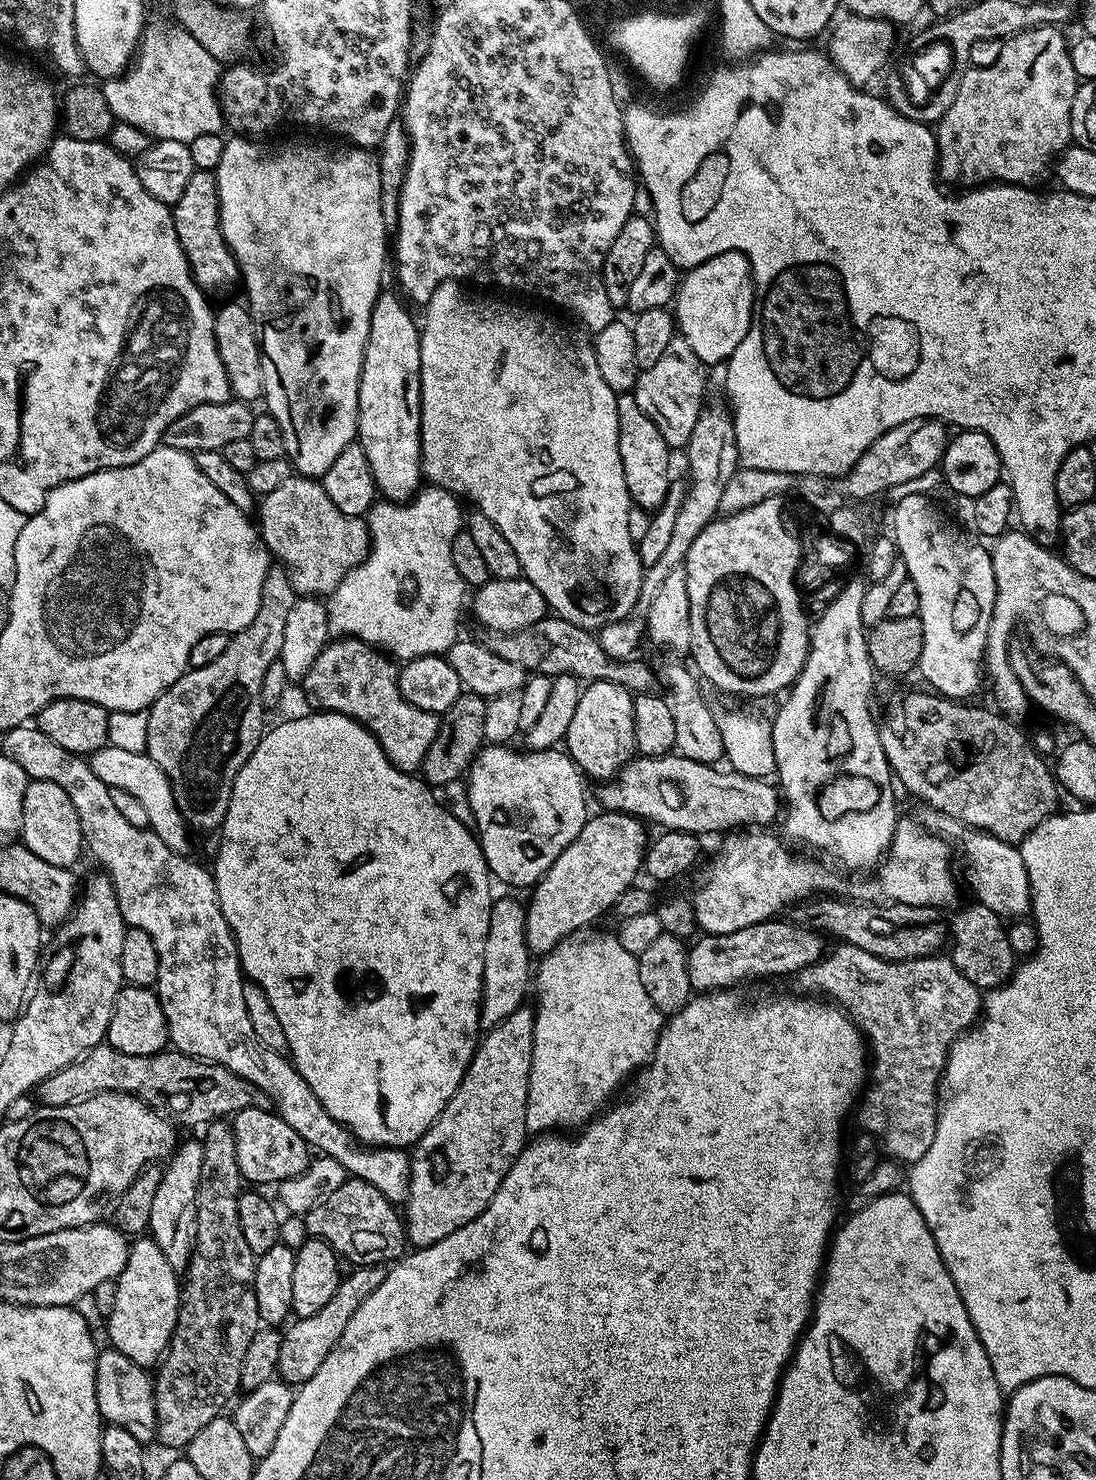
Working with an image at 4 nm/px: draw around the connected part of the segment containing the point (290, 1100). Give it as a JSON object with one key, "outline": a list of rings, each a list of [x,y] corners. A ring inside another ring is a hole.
{"outline":[[[17,726],[9,728],[3,733],[3,755],[8,756],[22,770],[26,770],[29,780],[45,780],[62,786],[66,794],[70,794],[70,802],[74,802],[74,810],[78,810],[78,822],[82,822],[84,843],[87,851],[96,855],[103,871],[112,881],[120,913],[125,925],[138,930],[146,930],[150,938],[154,938],[154,946],[160,955],[158,978],[154,991],[160,998],[160,1004],[166,1014],[168,1023],[168,1038],[174,1045],[175,1051],[185,1052],[187,1056],[197,1056],[200,1060],[209,1060],[215,1064],[226,1066],[234,1074],[246,1078],[258,1090],[270,1098],[277,1116],[281,1116],[288,1123],[289,1129],[296,1132],[321,1156],[334,1158],[344,1167],[349,1177],[370,1182],[387,1200],[400,1202],[408,1194],[408,1169],[410,1156],[407,1151],[396,1146],[365,1146],[357,1137],[352,1135],[352,1129],[339,1124],[326,1110],[326,1106],[319,1096],[310,1090],[310,1086],[300,1077],[300,1071],[285,1053],[270,1050],[254,1034],[254,1026],[250,1026],[250,1014],[246,1014],[246,998],[244,986],[246,977],[240,966],[240,955],[232,927],[226,922],[222,914],[222,906],[216,889],[216,878],[200,864],[195,864],[184,854],[172,851],[158,834],[138,826],[130,826],[126,818],[114,807],[110,799],[112,789],[98,774],[94,774],[91,763],[83,756],[77,756],[70,750],[62,750],[58,742],[46,738],[42,730],[35,726]]]}

